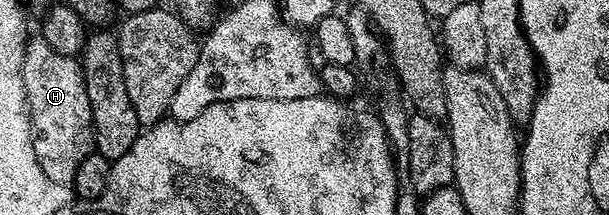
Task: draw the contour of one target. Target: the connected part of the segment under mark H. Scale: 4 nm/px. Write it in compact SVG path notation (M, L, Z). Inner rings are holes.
M35 38L25 42L22 61L22 81L26 85L26 101L32 122L34 157L38 157L40 174L45 175L50 183L71 184L74 173L78 173L78 165L82 165L82 161L86 161L86 157L94 151L90 97L86 97L86 81L79 62L73 56L54 53L44 38Z

